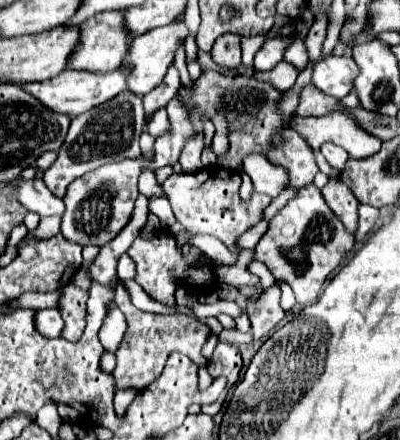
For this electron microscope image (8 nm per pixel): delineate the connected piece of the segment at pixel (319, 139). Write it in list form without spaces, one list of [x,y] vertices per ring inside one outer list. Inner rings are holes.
[[[332,113],[324,117],[294,117],[290,127],[318,151],[322,143],[334,143],[348,151],[350,157],[362,159],[374,155],[380,149],[380,139],[360,129],[348,113]]]

